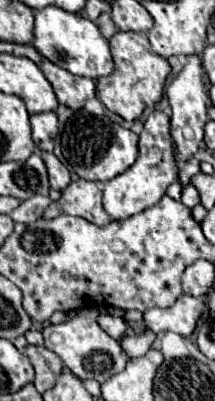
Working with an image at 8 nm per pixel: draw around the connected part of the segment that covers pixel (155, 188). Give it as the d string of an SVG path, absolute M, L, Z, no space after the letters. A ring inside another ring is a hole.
M153 110L147 120L145 128L139 134L139 158L137 162L127 168L123 174L109 180L103 188L103 208L111 216L111 220L121 222L127 220L151 206L155 206L161 196L165 194L165 188L173 182L177 182L177 164L173 158L173 140L169 136L169 116L165 112Z

